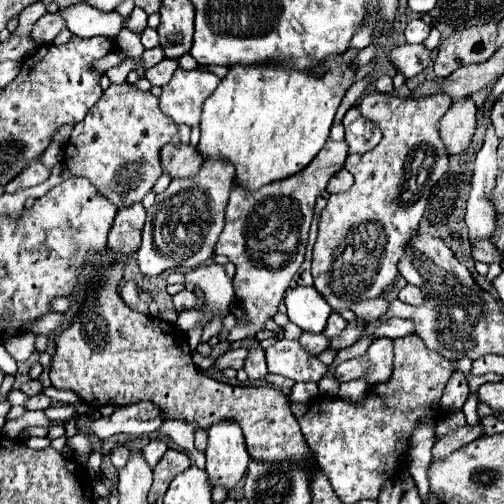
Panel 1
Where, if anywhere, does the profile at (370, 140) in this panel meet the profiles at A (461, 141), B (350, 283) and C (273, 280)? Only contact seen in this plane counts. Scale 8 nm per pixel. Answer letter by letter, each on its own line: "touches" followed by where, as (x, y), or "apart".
A: apart
B: touches (375, 125)
C: touches (347, 145)

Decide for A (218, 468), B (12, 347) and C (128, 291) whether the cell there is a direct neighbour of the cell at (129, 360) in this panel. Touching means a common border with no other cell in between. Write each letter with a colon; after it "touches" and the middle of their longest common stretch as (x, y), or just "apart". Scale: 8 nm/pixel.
A: touches (240, 428)
B: apart
C: touches (122, 299)

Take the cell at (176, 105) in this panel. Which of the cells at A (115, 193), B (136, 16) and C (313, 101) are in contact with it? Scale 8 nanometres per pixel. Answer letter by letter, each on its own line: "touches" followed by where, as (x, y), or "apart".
A: touches (165, 113)
B: apart
C: touches (205, 100)

